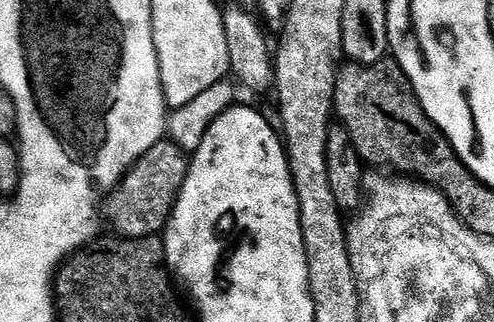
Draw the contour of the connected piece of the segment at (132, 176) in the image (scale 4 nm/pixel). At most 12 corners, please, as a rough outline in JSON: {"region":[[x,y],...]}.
{"region":[[171,140],[145,152],[105,202],[121,238],[166,230],[187,179]]}

